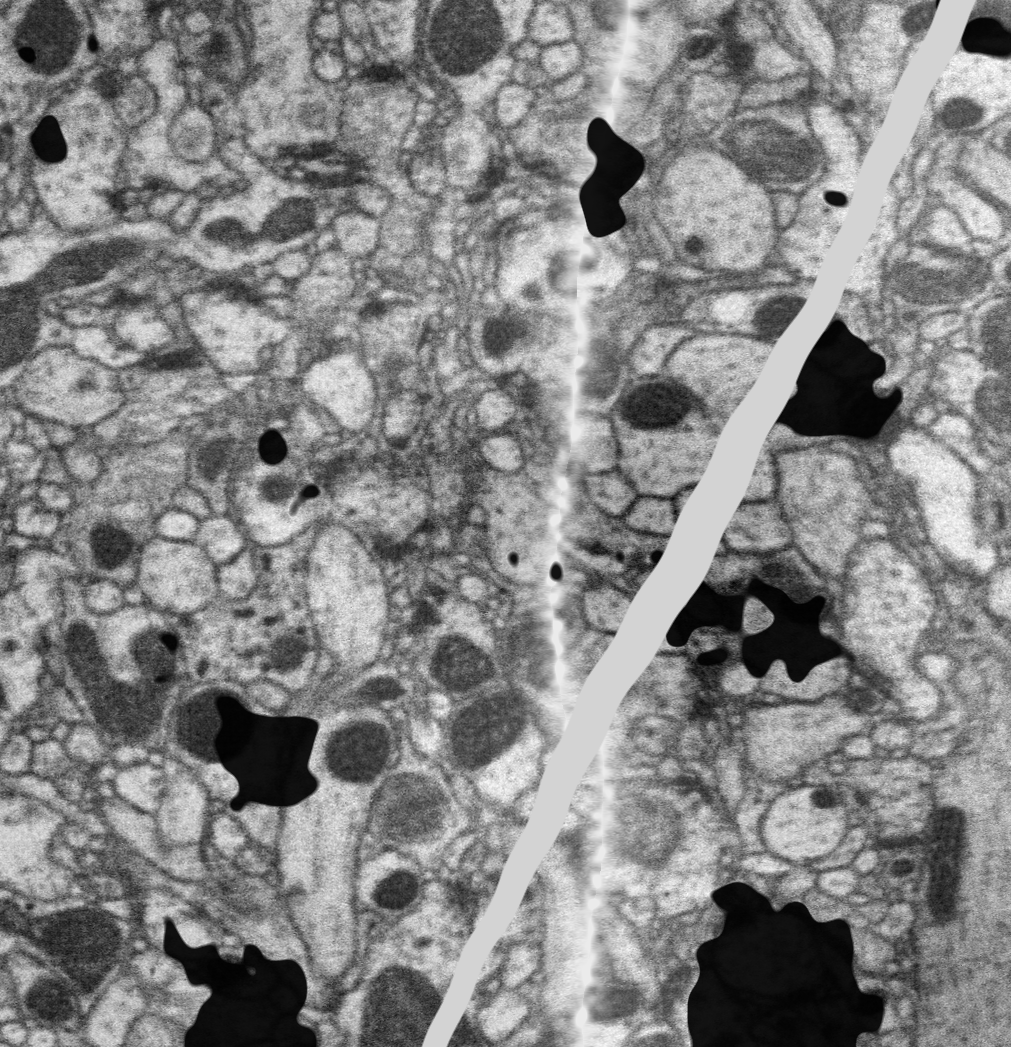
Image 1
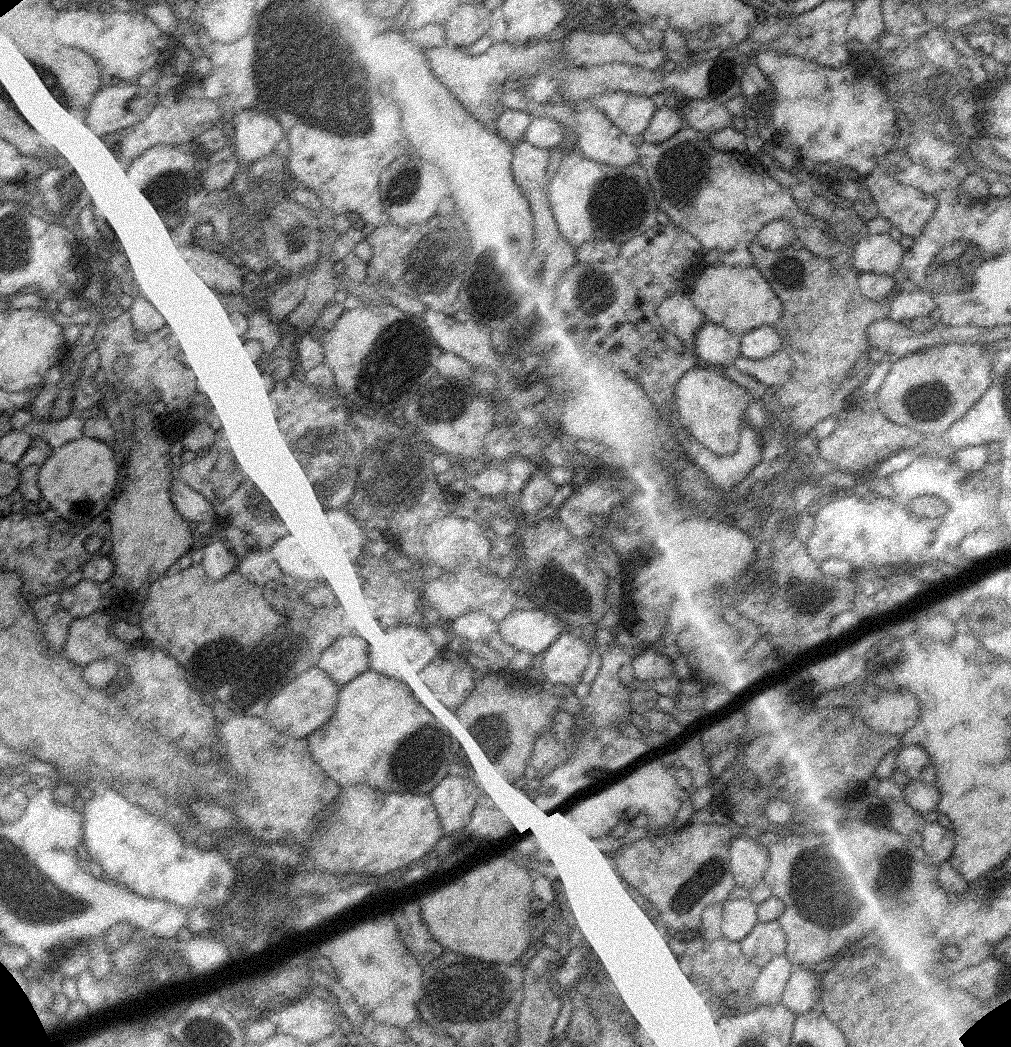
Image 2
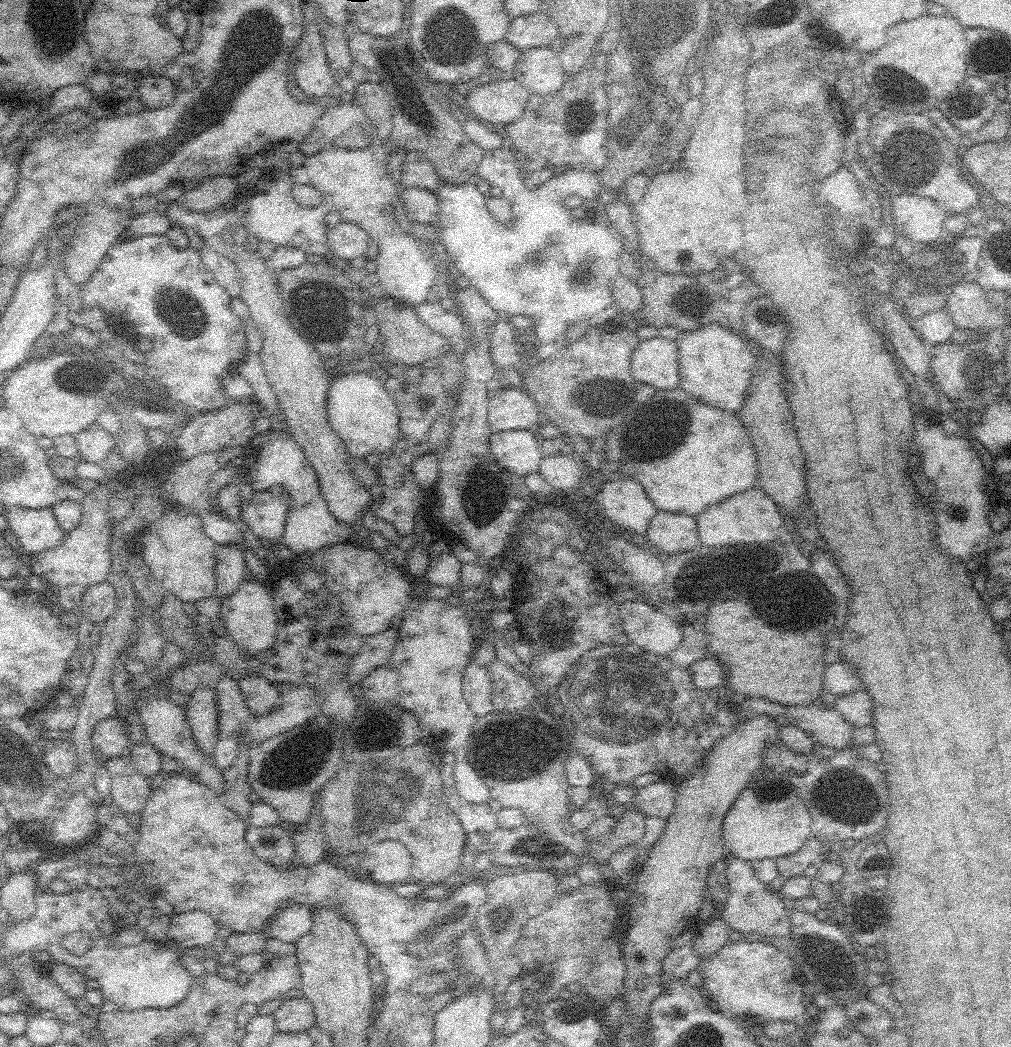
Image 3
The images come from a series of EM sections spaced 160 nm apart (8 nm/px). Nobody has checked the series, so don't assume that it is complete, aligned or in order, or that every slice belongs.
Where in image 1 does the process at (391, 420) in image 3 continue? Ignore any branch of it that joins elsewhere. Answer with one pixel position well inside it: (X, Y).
(340, 383)

